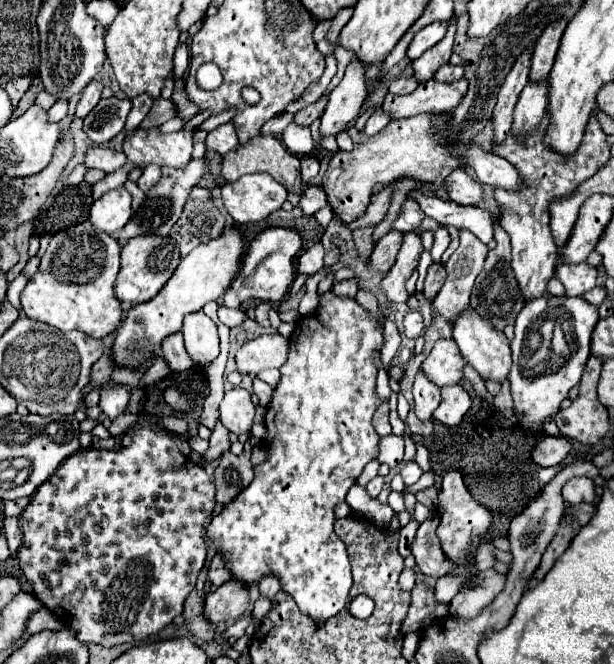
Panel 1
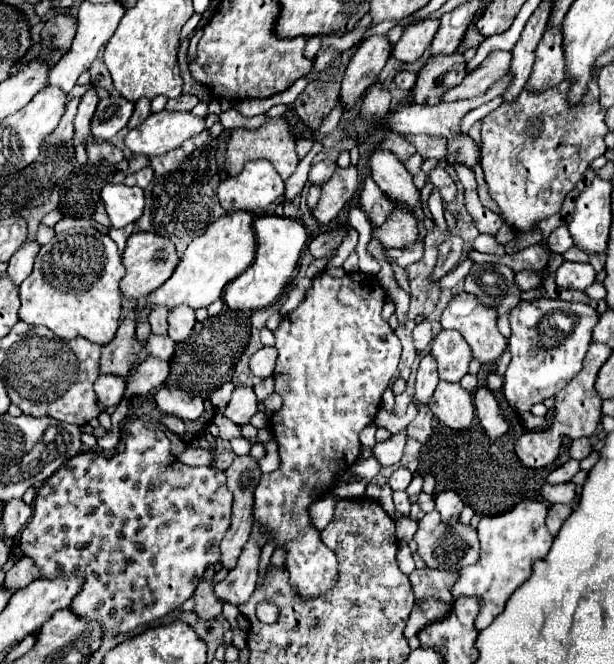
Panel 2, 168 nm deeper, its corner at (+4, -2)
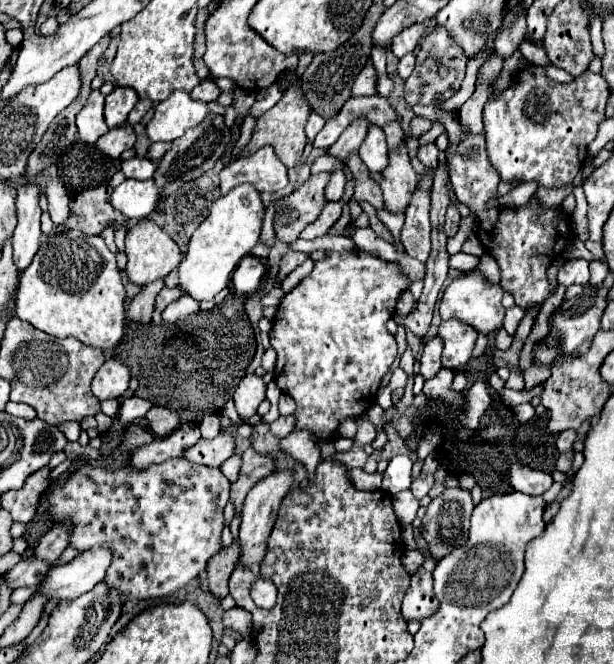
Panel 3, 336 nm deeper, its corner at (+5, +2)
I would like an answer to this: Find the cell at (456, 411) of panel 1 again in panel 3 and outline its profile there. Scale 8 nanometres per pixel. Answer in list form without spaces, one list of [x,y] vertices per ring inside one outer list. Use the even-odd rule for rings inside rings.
[[[442,368],[432,380],[426,380],[424,394],[428,396],[428,400],[440,400],[448,404],[452,410],[460,412],[466,404],[466,398],[452,388],[452,378],[454,378],[454,372]]]

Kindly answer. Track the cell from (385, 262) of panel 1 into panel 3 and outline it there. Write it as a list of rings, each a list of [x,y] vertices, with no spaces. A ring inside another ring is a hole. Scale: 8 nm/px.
[[[422,178],[410,206],[406,210],[406,222],[402,226],[402,244],[408,256],[426,262],[430,254],[430,178]]]

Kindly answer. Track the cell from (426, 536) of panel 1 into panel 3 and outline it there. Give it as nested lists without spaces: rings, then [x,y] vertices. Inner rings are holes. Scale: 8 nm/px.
[[[448,488],[448,492],[444,492],[444,496],[434,498],[426,510],[426,516],[422,518],[422,538],[428,544],[428,552],[430,556],[438,562],[444,556],[448,556],[454,548],[464,546],[468,542],[468,528],[470,528],[470,514],[474,510],[472,504],[472,496],[468,490],[460,490],[460,488]]]

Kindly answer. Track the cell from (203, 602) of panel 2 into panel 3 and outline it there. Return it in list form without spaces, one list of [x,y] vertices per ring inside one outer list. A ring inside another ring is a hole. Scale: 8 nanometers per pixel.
[[[232,544],[224,550],[220,550],[206,568],[206,580],[208,580],[208,592],[214,594],[216,598],[224,598],[228,594],[228,580],[230,574],[234,572],[236,560],[240,556],[240,544]]]

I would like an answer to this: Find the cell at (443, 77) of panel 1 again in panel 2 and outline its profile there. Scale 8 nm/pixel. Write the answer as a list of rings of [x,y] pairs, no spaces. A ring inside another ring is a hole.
[[[461,52],[453,54],[431,54],[427,62],[417,72],[417,82],[413,86],[413,102],[421,106],[433,106],[443,102],[441,96],[461,84],[465,78],[465,56]]]

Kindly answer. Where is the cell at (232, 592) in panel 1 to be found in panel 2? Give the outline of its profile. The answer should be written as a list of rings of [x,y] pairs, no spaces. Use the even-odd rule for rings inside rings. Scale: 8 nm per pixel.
[[[249,538],[249,544],[245,546],[245,550],[237,560],[237,566],[229,570],[229,574],[221,582],[217,582],[215,586],[217,598],[223,602],[231,602],[235,606],[247,602],[257,584],[259,558],[261,558],[261,548],[253,538]]]

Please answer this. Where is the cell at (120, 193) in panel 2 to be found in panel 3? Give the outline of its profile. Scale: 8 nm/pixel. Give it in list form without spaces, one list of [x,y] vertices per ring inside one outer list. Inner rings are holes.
[[[124,180],[120,186],[114,188],[110,202],[128,222],[134,222],[148,218],[154,212],[158,194],[160,192],[156,192],[154,180]]]

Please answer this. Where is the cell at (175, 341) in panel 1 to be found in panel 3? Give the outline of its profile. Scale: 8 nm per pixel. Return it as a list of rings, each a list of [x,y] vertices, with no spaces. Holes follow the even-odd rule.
[[[164,288],[164,290],[162,290],[158,296],[156,296],[156,304],[154,304],[154,310],[162,312],[162,310],[166,308],[166,304],[170,304],[172,300],[176,300],[178,296],[182,296],[182,292],[180,292],[178,288],[172,288],[172,290]]]

